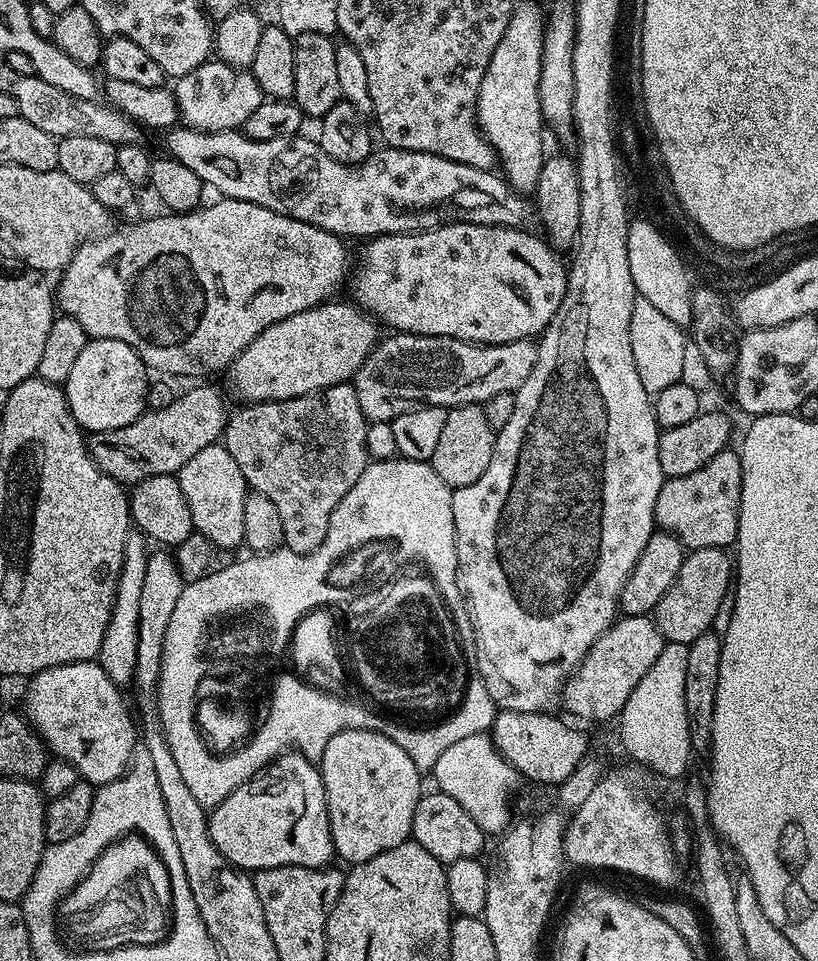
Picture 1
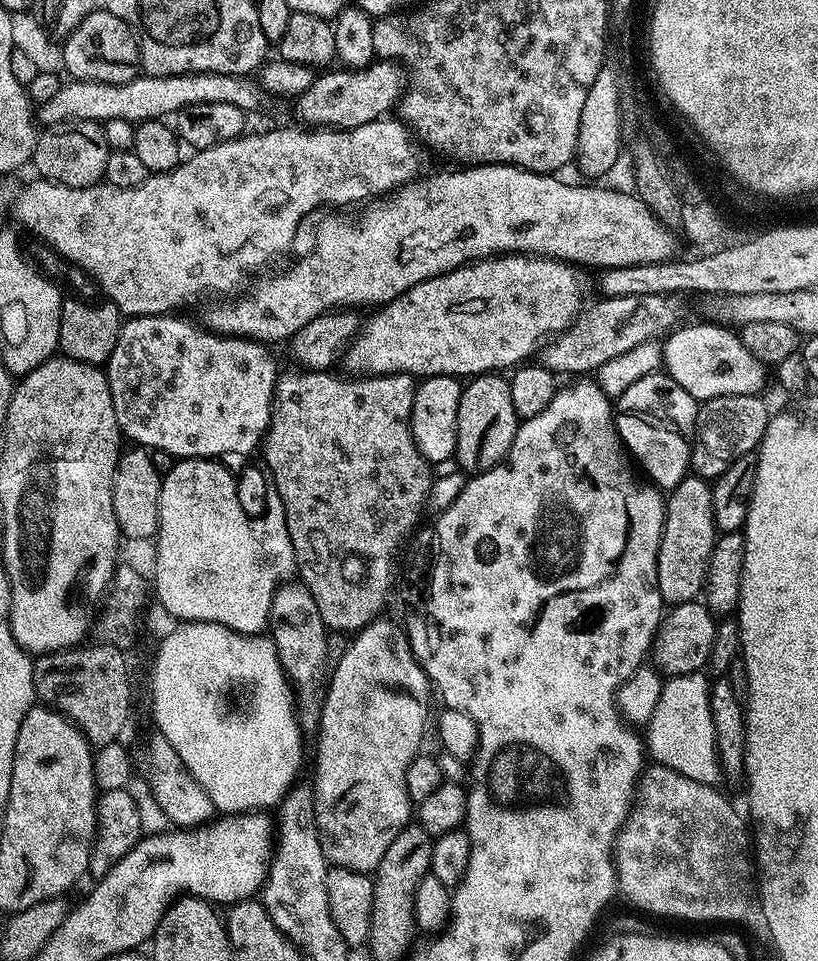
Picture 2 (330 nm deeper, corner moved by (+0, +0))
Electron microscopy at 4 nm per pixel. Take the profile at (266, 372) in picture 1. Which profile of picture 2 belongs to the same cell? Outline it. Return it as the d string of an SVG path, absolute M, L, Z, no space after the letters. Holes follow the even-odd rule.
M505 254L486 260L477 260L465 267L456 268L453 272L435 276L426 282L418 282L418 286L406 290L398 298L394 298L390 303L383 305L378 311L375 311L378 313L373 316L372 320L368 321L367 319L363 323L360 335L353 340L352 345L348 348L346 361L348 360L350 367L357 368L357 373L360 374L384 375L390 372L407 372L413 378L423 378L425 376L471 378L492 374L497 370L504 370L500 368L508 368L507 370L515 369L517 366L523 365L531 357L528 355L536 347L539 349L549 338L555 338L567 331L572 324L576 323L577 317L584 312L586 308L586 302L584 302L584 280L580 277L580 272L581 269L579 267L565 264L563 260L554 260L547 256Z

